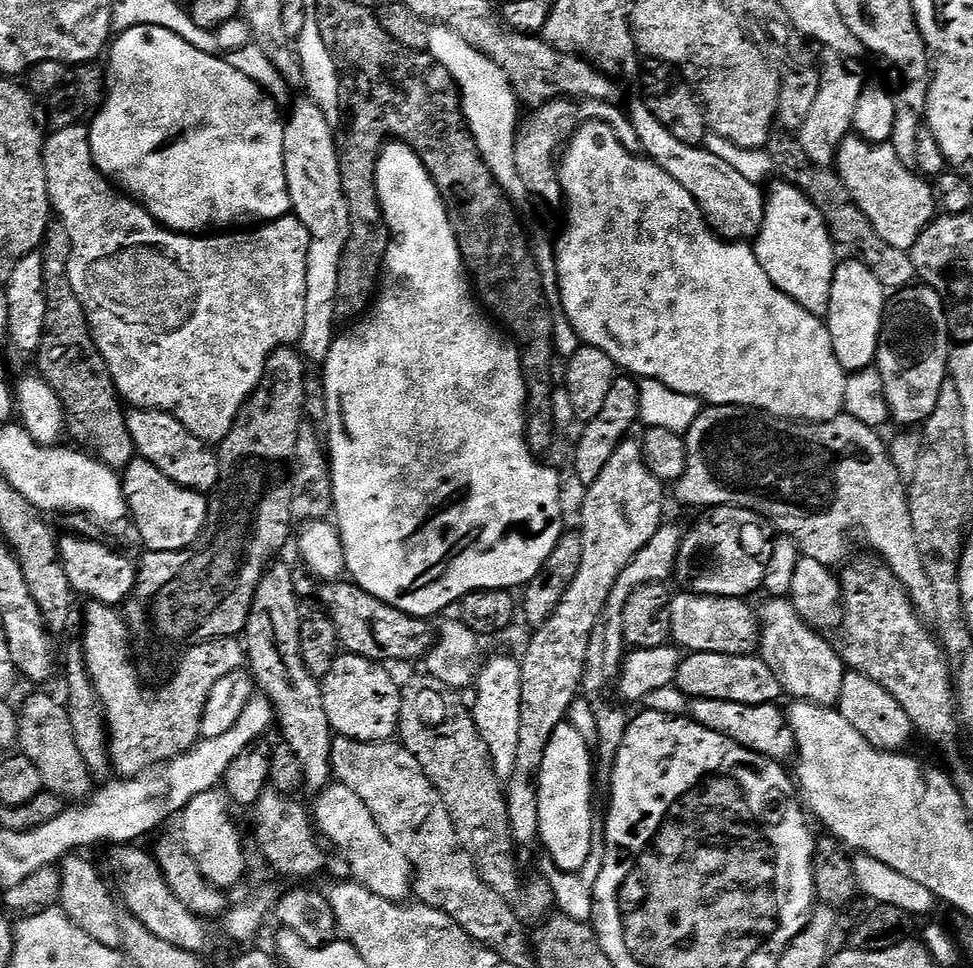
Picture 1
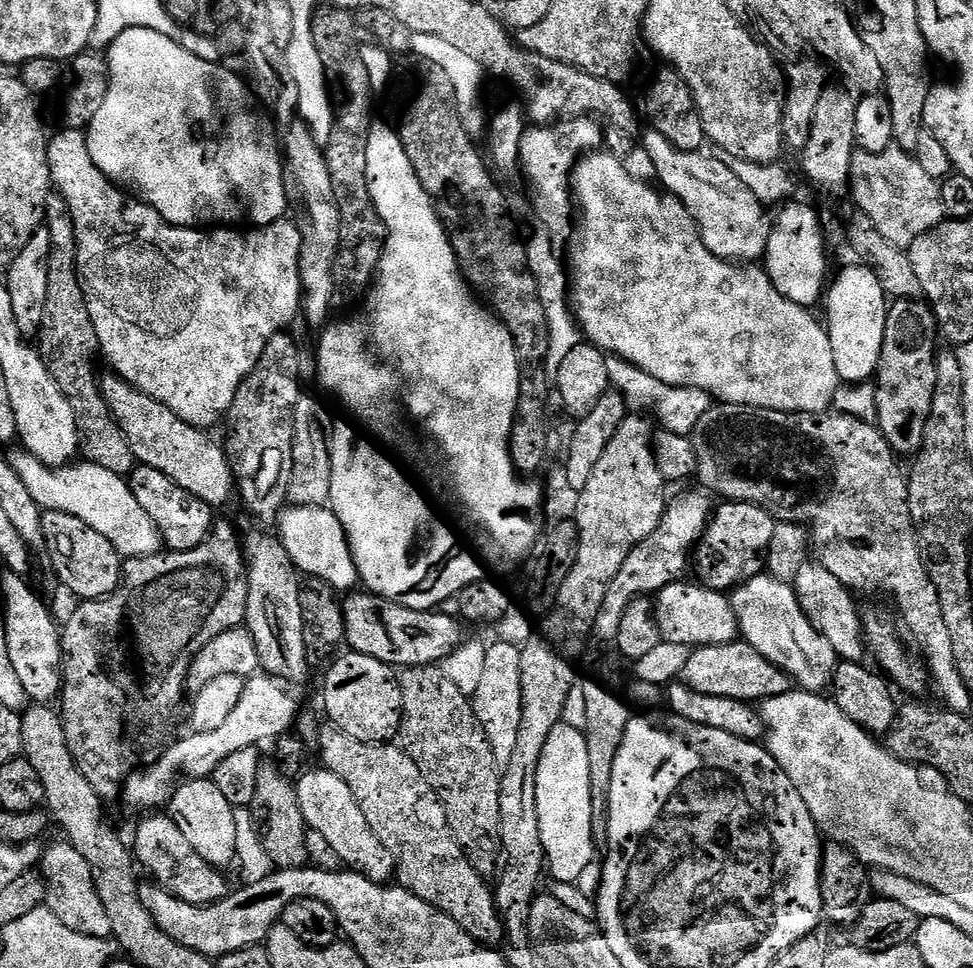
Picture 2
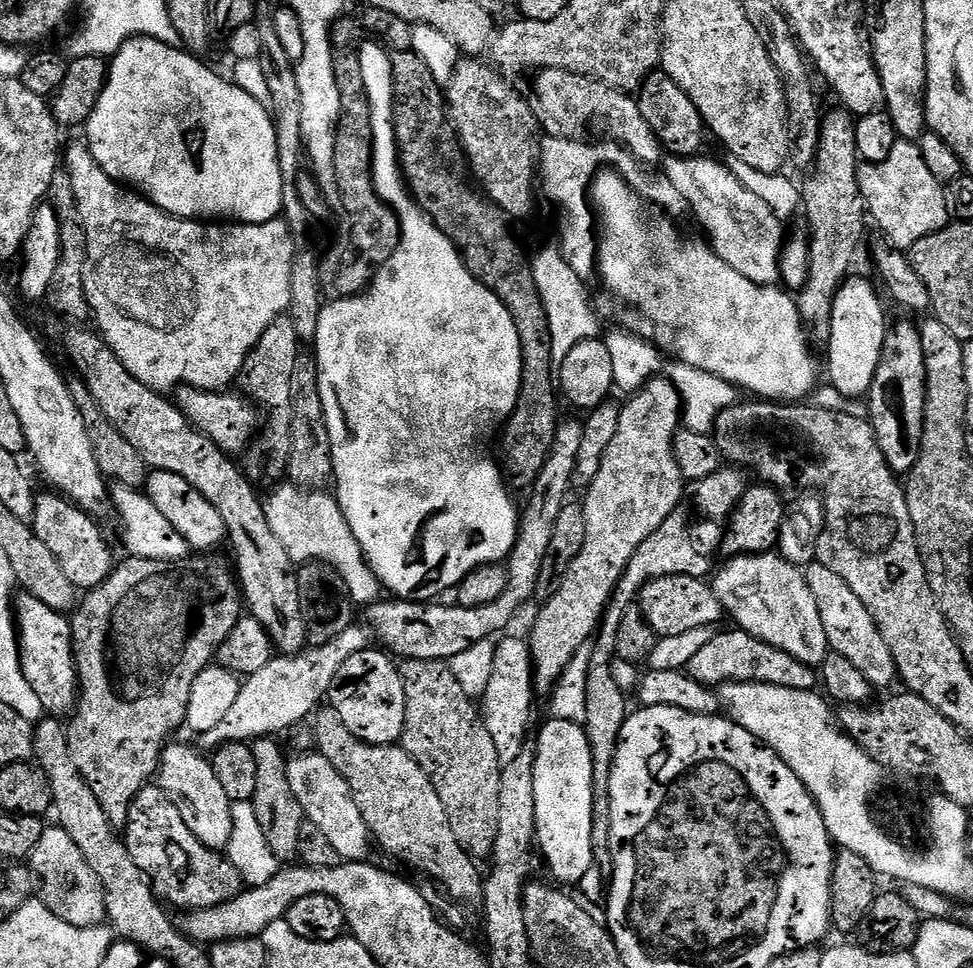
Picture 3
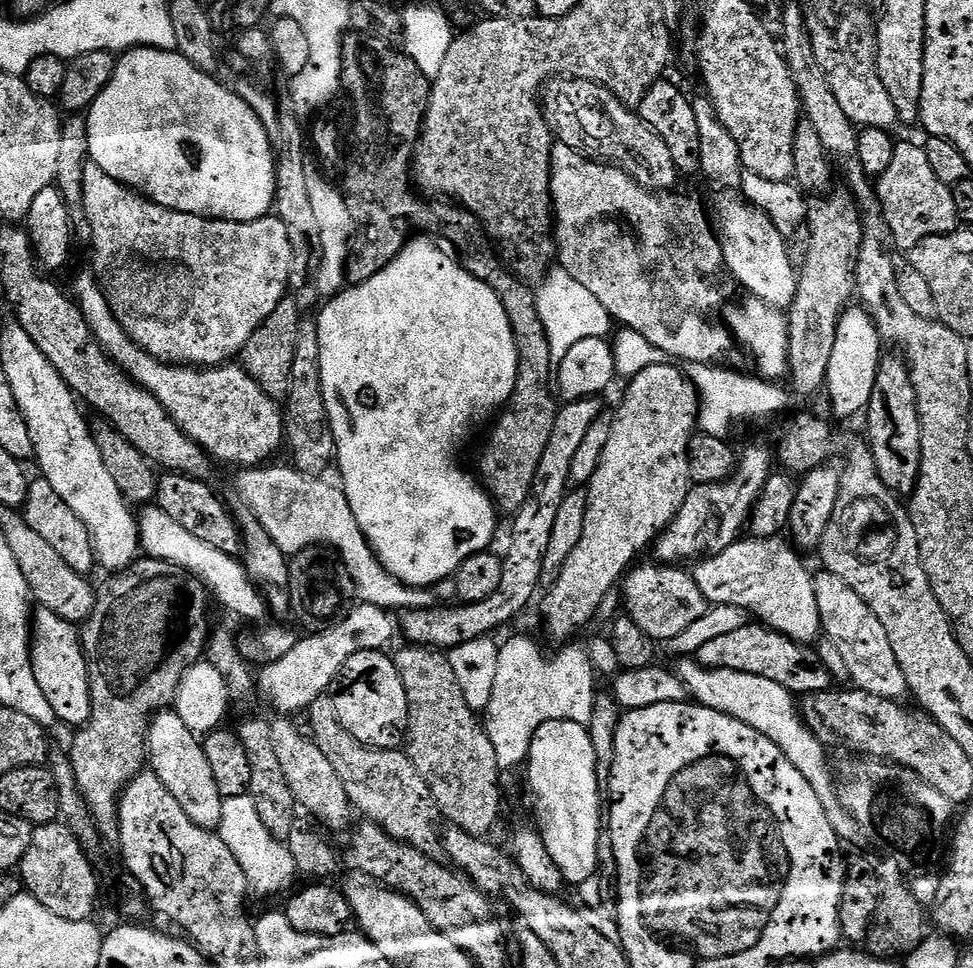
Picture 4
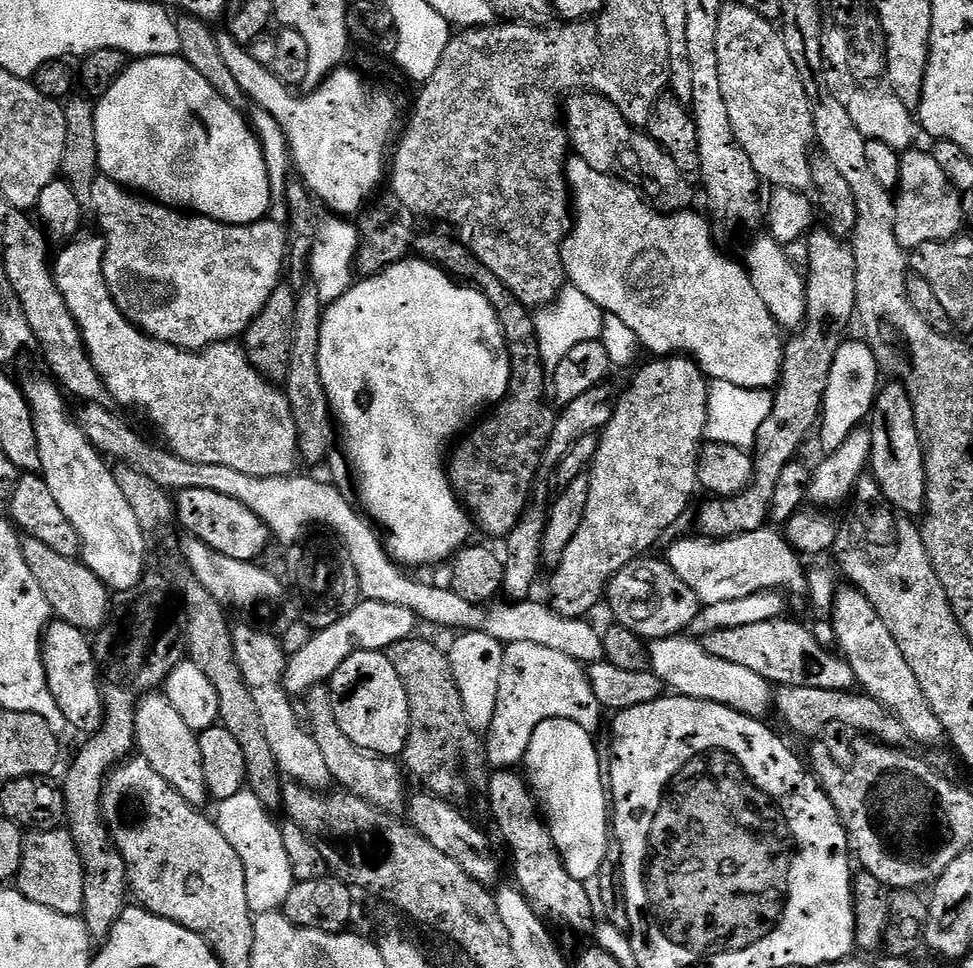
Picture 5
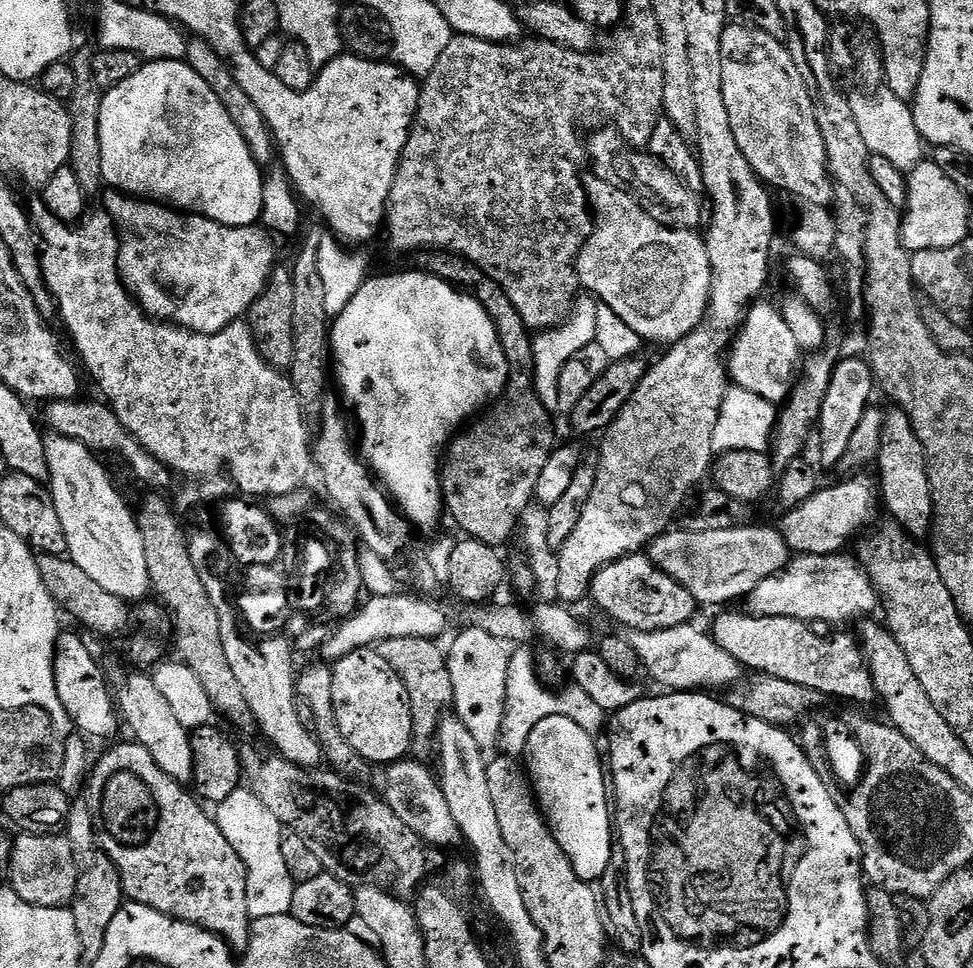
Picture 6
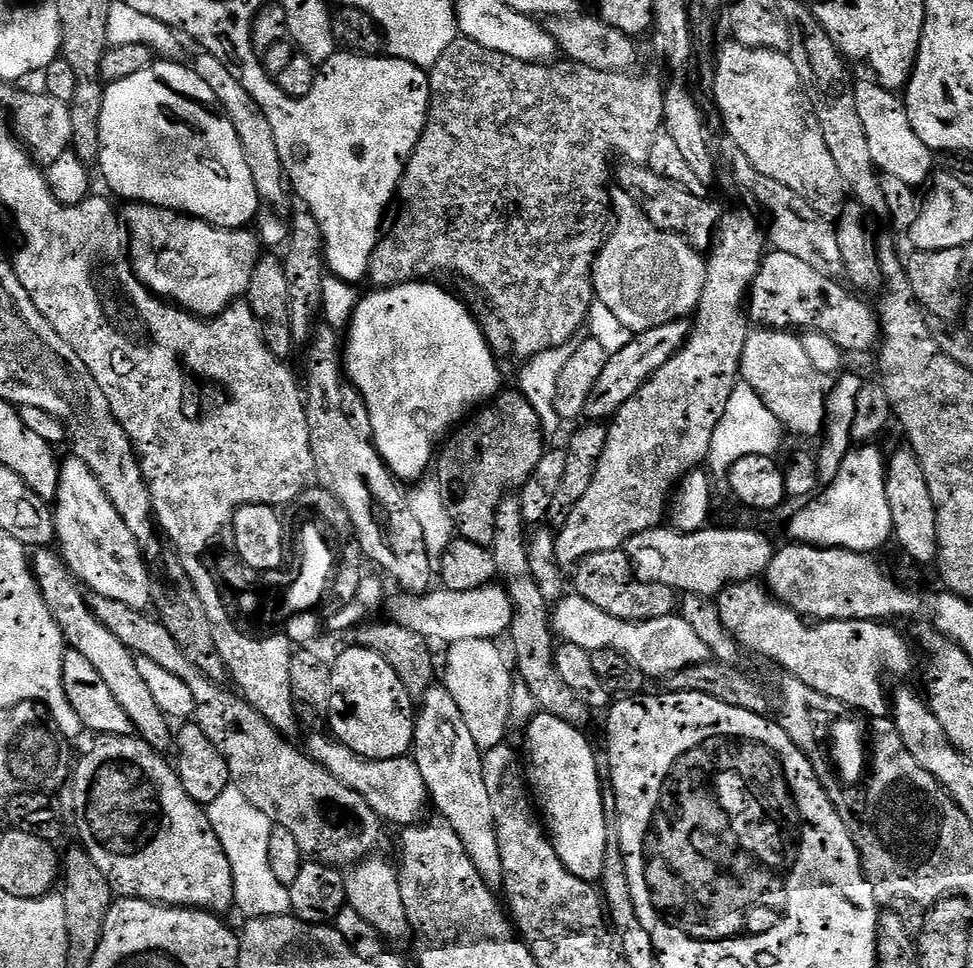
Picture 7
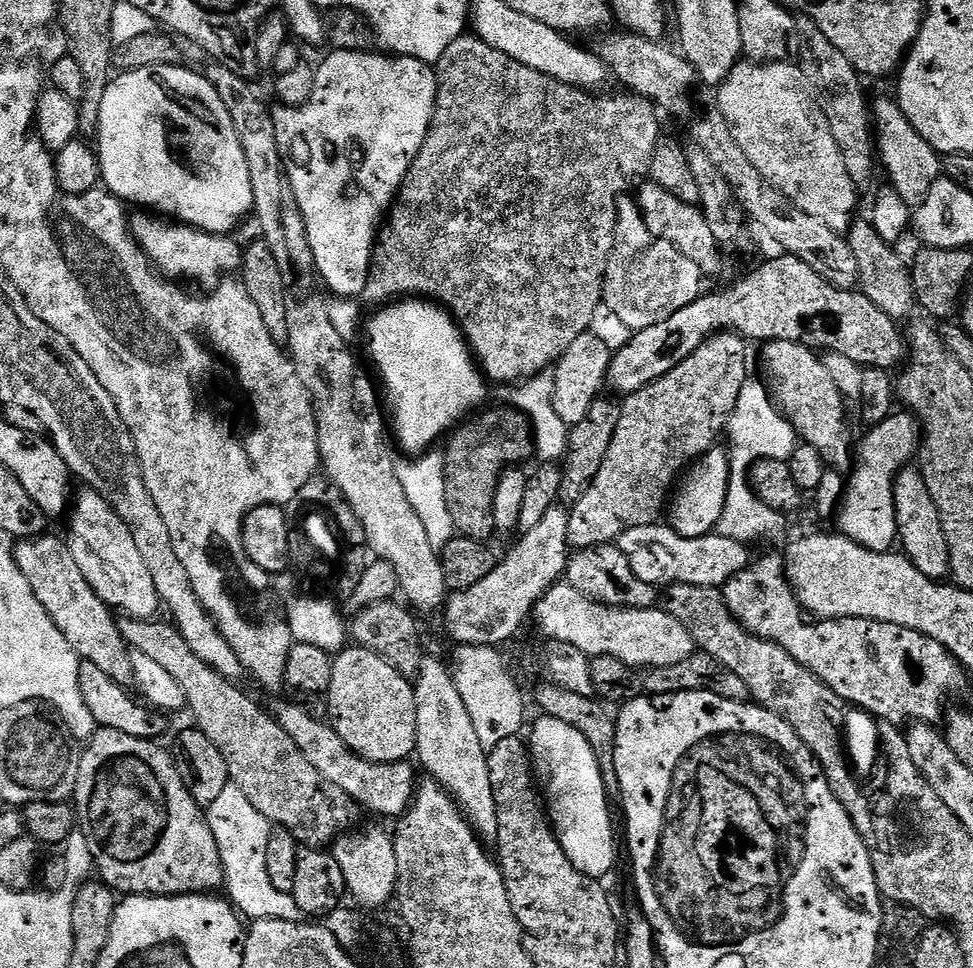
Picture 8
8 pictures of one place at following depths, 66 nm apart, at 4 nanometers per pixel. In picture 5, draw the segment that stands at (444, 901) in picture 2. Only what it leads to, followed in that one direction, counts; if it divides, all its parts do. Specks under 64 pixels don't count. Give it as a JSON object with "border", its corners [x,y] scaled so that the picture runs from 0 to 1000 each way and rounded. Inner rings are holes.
{"border":[[[336,710],[321,711],[311,723],[319,733],[321,761],[323,767],[327,767],[327,775],[331,775],[331,783],[339,794],[342,807],[350,815],[362,818],[393,839],[414,840],[417,835],[416,794],[406,784],[392,783],[385,777],[373,777],[371,773],[364,771],[364,767],[360,767],[360,762],[356,762],[356,758],[351,758],[351,750],[347,750],[347,742],[343,742],[341,717]]]}

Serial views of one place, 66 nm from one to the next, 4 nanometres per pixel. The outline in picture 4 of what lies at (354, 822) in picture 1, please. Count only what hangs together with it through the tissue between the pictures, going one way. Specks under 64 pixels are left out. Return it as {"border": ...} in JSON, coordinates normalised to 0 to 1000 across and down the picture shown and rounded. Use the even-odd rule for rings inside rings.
{"border":[[[284,743],[288,744],[279,745],[277,767],[282,767],[286,788],[290,791],[290,800],[294,800],[294,808],[298,812],[300,823],[311,838],[313,835],[322,843],[320,846],[326,852],[334,851],[341,860],[351,858],[358,850],[359,852],[363,850],[362,843],[364,844],[364,836],[358,826],[356,812],[351,812],[343,791],[339,791],[335,779],[327,775],[322,764],[308,760],[299,743]]]}

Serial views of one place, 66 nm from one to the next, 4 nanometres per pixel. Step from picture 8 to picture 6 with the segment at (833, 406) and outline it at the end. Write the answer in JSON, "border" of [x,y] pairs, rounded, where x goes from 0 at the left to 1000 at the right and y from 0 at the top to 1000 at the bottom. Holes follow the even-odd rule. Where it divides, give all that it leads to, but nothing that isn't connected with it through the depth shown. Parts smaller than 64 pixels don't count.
{"border":[[[777,312],[768,319],[763,331],[763,338],[755,344],[746,368],[746,379],[751,396],[763,403],[771,403],[771,407],[779,407],[787,411],[794,419],[805,418],[806,414],[814,407],[814,402],[820,393],[820,381],[824,376],[824,361],[816,351],[812,337],[808,337],[806,325],[795,313],[781,314]]]}

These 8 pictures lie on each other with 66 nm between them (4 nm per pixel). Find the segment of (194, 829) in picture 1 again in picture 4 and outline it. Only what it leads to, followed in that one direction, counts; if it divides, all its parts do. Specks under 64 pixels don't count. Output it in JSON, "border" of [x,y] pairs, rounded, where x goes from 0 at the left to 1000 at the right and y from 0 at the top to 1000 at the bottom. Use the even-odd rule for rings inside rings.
{"border":[[[170,733],[155,741],[150,772],[154,796],[164,805],[166,812],[171,812],[171,816],[175,816],[175,820],[179,820],[179,825],[183,833],[187,833],[191,845],[195,845],[199,853],[224,856],[231,823],[227,822],[224,810],[220,808],[220,800],[216,796],[216,787],[212,784],[207,761],[196,756],[179,733]]]}

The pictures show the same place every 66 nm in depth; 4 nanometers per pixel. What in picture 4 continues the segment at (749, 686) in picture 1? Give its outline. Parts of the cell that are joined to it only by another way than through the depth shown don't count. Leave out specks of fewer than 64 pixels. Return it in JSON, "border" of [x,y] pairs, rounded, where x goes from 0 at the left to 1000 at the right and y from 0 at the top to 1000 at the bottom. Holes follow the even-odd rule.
{"border":[[[770,643],[763,651],[753,651],[743,659],[734,660],[727,667],[721,667],[713,681],[723,690],[761,692],[763,696],[779,696],[779,700],[791,700],[791,705],[800,705],[800,709],[823,720],[835,719],[838,715],[850,715],[857,707],[854,696],[842,682],[838,668],[818,665],[802,653],[795,653],[777,643]]]}

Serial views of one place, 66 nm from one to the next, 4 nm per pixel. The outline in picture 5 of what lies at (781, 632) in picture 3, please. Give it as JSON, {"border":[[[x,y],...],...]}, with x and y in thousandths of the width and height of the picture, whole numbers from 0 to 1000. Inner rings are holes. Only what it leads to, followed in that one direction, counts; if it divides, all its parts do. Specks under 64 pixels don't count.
{"border":[[[786,543],[777,550],[752,554],[749,558],[729,558],[714,556],[715,558],[695,558],[687,566],[684,581],[717,614],[720,625],[733,624],[734,622],[754,622],[754,618],[767,618],[780,612],[792,612],[794,610],[807,610],[825,613],[828,607],[828,587],[822,584],[823,575],[818,567],[814,566],[807,555],[801,549]]]}

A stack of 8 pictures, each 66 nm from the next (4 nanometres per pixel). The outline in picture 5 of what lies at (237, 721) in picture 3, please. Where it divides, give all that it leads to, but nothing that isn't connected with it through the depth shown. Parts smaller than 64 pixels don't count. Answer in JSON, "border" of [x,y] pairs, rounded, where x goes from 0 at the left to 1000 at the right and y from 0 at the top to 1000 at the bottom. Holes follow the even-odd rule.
{"border":[[[371,619],[369,624],[343,647],[335,647],[330,653],[322,652],[319,663],[306,671],[306,676],[295,679],[292,687],[292,711],[301,721],[311,720],[321,711],[330,710],[338,704],[347,689],[364,674],[398,673],[405,663],[413,663],[424,656],[430,639],[421,629],[411,625]]]}

